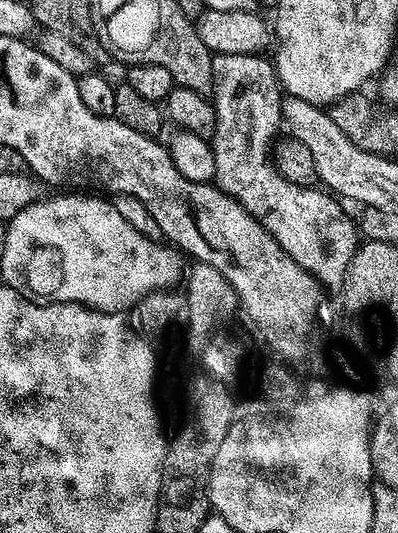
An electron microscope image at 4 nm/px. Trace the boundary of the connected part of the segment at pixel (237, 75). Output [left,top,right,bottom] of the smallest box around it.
[209,54,361,288]

